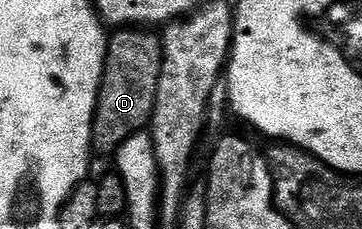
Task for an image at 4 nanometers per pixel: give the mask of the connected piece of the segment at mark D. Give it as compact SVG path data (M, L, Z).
M125 27L110 36L95 109L94 131L91 133L92 150L98 156L116 154L127 138L148 126L155 112L156 91L162 69L163 42L156 32L141 27Z

